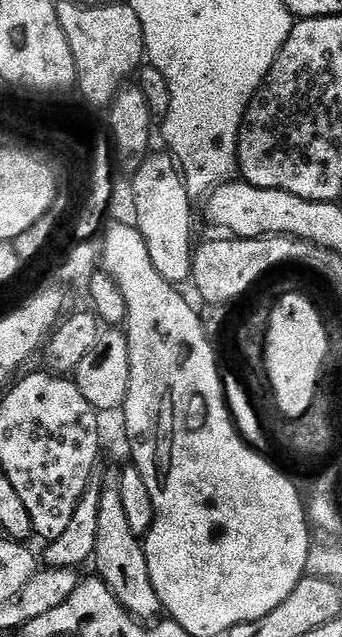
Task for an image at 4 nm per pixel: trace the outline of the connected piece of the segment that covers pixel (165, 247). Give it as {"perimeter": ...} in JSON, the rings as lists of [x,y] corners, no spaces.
{"perimeter":[[[162,151],[152,152],[141,163],[141,167],[130,178],[131,181],[131,201],[135,204],[135,218],[133,218],[134,224],[137,226],[139,234],[145,239],[145,243],[149,247],[149,259],[153,259],[153,267],[157,267],[157,272],[161,274],[161,279],[165,279],[169,284],[176,287],[182,286],[182,281],[185,283],[191,281],[191,258],[193,256],[193,244],[191,245],[191,204],[193,204],[193,198],[190,193],[187,192],[187,184],[183,181],[183,171],[179,167],[178,161],[171,156],[170,152]]]}

